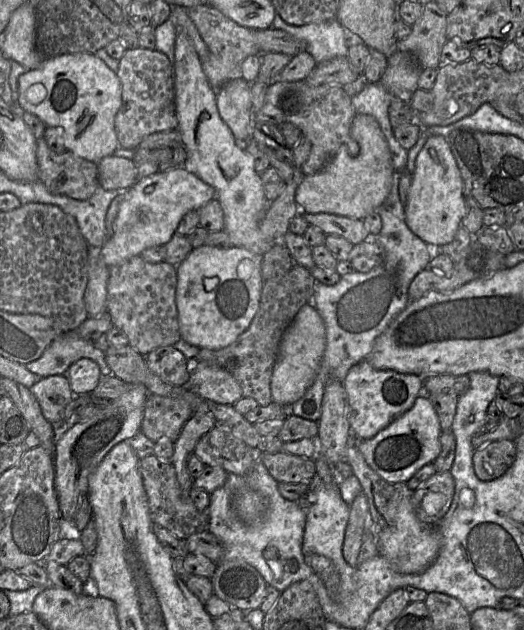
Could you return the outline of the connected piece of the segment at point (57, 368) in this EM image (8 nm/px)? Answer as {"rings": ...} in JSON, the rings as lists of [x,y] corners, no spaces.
{"rings":[[[76,329],[60,333],[37,360],[25,367],[42,378],[65,375],[69,367],[81,358],[95,361],[103,377],[115,376],[105,360],[105,352],[97,349],[93,341],[82,339]]]}

